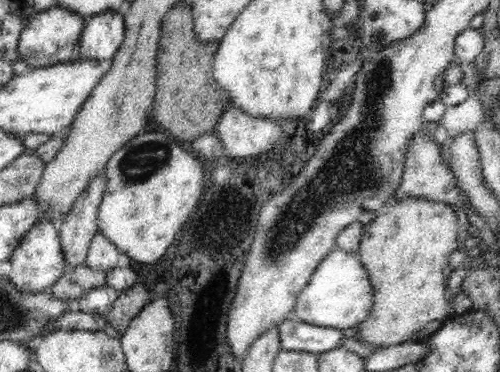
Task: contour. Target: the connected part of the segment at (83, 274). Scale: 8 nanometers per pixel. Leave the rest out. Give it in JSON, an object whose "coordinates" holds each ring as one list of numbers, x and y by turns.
{"coordinates":[[86,263,64,271,63,276,50,286,53,298,77,302,80,296,89,292,91,288,99,288,106,284,106,273,102,270,93,270]]}

